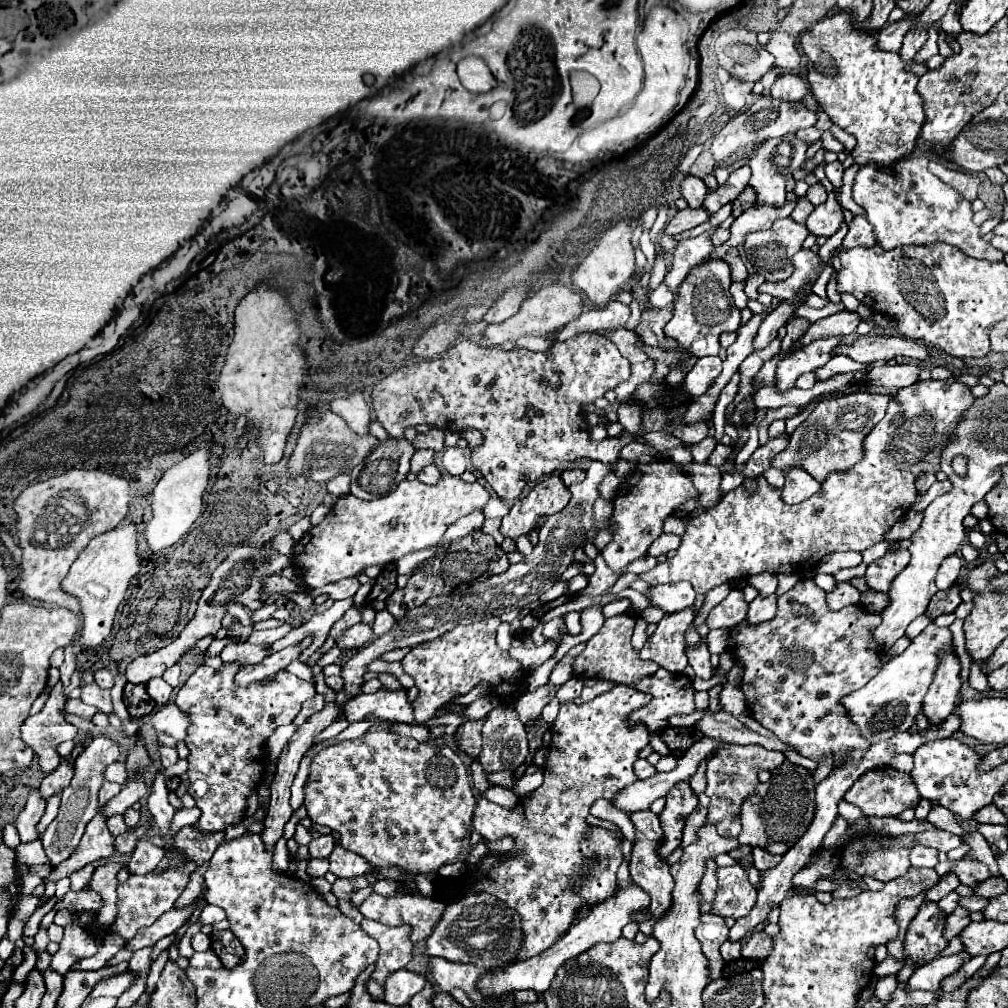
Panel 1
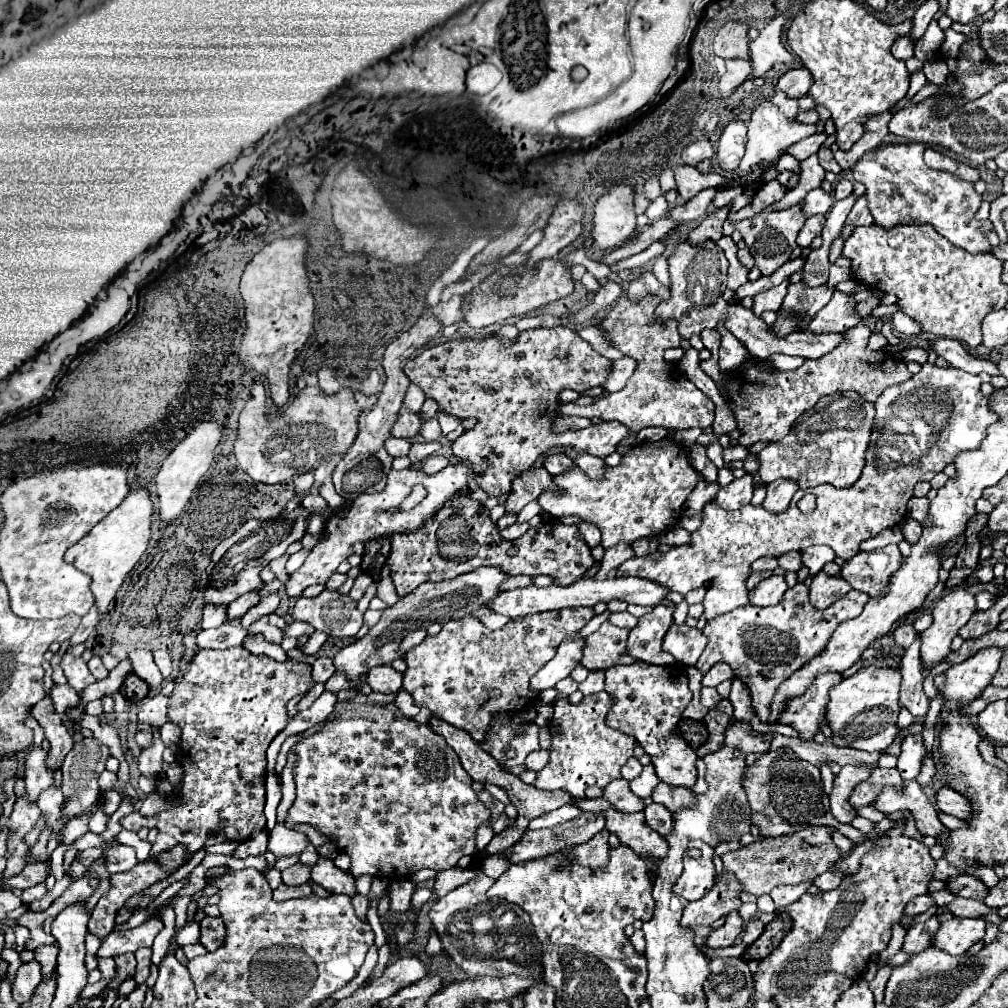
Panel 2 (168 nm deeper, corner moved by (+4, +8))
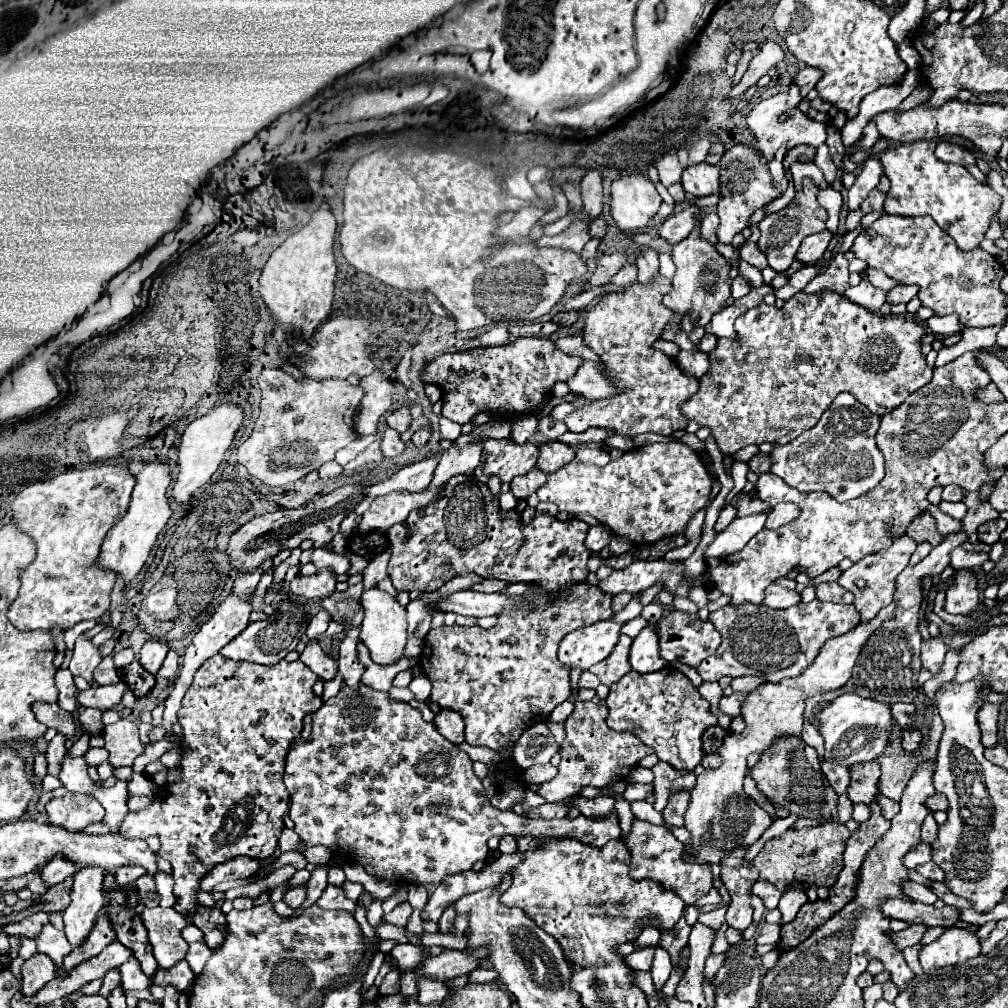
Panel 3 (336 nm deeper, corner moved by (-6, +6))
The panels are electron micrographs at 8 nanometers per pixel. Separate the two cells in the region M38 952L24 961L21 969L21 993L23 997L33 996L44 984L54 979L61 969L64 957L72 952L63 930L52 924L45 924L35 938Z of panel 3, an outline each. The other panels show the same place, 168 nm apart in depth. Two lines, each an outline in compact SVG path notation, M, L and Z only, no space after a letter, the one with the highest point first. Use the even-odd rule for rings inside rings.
M50 923L45 924L35 940L38 946L37 953L44 954L48 956L48 959L52 959L56 969L60 971L64 957L69 956L73 949L63 930L57 930Z
M35 953L34 956L24 961L21 969L21 993L23 997L33 996L44 984L54 979L58 970L52 959L48 959L48 956Z

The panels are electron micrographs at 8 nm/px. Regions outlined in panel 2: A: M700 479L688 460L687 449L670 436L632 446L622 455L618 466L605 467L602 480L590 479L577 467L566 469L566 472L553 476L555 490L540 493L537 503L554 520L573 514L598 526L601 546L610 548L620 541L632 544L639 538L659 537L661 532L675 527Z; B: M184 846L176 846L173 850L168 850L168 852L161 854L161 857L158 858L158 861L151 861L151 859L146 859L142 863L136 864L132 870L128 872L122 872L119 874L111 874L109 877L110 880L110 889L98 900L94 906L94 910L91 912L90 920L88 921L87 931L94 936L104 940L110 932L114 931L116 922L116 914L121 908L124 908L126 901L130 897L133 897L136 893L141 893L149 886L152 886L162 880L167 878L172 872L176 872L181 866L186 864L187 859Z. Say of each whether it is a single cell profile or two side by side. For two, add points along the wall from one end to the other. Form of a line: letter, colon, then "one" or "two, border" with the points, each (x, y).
A: one
B: one

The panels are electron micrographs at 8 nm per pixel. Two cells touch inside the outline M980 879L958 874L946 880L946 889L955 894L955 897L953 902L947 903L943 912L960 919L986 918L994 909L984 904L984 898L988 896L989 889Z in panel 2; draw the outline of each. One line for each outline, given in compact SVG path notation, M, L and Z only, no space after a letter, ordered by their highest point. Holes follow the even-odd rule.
M958 874L945 881L946 889L957 897L974 898L984 901L988 896L989 889L984 885L981 878Z
M955 896L954 901L947 903L943 912L952 914L954 918L983 919L986 918L992 910L994 909L988 908L988 906L984 904L984 901Z

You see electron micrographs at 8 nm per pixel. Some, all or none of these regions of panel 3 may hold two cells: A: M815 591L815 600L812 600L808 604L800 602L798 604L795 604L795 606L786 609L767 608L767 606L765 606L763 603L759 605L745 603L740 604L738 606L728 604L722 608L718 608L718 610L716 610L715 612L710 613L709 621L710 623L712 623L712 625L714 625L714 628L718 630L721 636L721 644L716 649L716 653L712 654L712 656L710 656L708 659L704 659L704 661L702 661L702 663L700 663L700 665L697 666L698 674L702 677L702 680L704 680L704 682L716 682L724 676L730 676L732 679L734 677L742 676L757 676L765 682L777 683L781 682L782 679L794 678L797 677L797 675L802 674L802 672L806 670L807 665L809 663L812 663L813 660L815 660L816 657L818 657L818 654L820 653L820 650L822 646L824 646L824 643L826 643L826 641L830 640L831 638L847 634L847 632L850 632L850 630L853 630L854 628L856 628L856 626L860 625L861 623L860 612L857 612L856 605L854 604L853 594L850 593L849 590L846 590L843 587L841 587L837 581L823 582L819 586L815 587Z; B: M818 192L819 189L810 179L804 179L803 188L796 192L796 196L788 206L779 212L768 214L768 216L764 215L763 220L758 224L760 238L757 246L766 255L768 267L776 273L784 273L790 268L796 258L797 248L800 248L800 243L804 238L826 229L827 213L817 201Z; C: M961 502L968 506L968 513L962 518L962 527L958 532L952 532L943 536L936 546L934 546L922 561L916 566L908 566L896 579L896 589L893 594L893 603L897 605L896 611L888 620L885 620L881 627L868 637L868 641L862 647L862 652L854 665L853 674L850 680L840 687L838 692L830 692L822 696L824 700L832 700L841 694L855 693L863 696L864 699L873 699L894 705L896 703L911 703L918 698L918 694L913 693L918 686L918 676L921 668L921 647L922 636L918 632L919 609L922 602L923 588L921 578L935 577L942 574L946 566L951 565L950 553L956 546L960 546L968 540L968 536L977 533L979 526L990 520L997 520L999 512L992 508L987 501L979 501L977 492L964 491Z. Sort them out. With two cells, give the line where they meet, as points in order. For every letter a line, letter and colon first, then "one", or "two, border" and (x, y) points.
A: two, border (816, 599), (835, 602), (853, 603)
B: one
C: one

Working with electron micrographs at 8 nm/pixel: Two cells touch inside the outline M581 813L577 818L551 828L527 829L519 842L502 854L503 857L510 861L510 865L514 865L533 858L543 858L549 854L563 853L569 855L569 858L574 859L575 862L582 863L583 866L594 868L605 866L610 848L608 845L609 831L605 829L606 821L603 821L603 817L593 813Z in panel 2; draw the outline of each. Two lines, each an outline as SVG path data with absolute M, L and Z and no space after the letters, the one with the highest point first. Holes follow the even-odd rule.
M581 812L577 818L551 828L526 830L519 842L503 853L510 865L549 854L563 853L564 849L590 842L595 834L602 833L606 821L593 813Z
M602 830L602 833L595 834L590 842L578 845L573 848L564 849L563 854L569 855L570 859L582 863L583 866L601 867L607 863L609 856L608 840L609 831Z

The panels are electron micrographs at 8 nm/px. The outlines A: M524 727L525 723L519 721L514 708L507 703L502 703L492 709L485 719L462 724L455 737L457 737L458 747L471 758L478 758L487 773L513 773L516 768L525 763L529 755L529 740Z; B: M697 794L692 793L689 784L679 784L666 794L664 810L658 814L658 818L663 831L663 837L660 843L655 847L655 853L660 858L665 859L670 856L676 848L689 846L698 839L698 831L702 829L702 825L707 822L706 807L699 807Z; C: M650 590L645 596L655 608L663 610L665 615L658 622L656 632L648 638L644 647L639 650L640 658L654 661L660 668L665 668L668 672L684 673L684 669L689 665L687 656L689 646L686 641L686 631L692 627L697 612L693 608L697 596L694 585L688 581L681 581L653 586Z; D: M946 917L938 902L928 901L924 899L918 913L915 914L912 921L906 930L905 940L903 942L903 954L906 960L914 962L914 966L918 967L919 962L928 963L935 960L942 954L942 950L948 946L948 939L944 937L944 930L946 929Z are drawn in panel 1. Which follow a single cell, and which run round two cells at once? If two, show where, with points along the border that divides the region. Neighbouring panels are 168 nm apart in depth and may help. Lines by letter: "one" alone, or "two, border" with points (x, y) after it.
A: two, border (485, 719), (480, 730), (478, 757)
B: two, border (698, 806), (685, 819), (680, 837), (681, 845)
C: two, border (692, 607), (688, 606), (678, 611), (665, 613)
D: one

